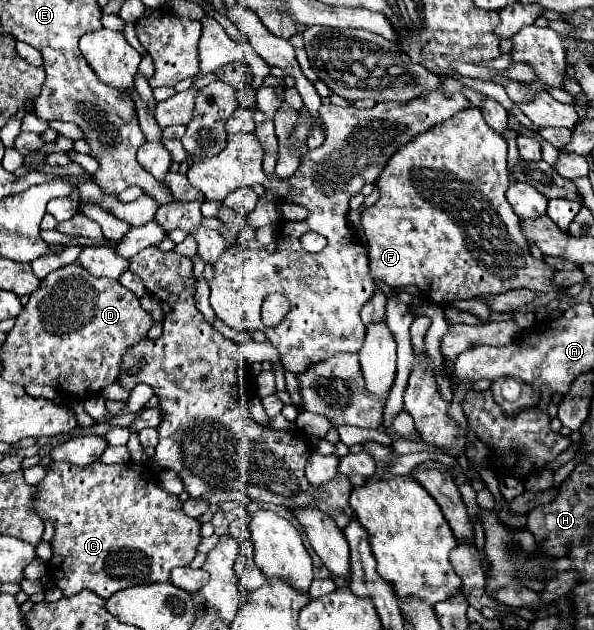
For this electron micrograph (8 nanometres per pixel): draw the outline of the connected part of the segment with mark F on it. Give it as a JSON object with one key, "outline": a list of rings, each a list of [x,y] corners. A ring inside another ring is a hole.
{"outline":[[[470,107],[464,109],[460,113],[456,113],[456,117],[444,121],[444,125],[436,125],[432,127],[428,133],[422,133],[420,137],[414,137],[408,145],[400,147],[400,151],[396,153],[396,157],[392,157],[386,165],[386,169],[382,171],[380,179],[376,181],[376,187],[380,189],[380,199],[368,207],[366,211],[362,211],[360,215],[360,223],[362,223],[362,231],[368,237],[370,243],[370,275],[374,281],[382,281],[390,287],[408,287],[408,285],[418,285],[432,303],[442,303],[442,301],[454,301],[454,299],[470,299],[470,297],[478,297],[478,295],[498,295],[498,293],[506,293],[512,289],[520,289],[526,287],[530,291],[546,291],[546,287],[542,287],[544,283],[550,283],[552,271],[548,269],[548,265],[544,261],[536,261],[530,255],[528,243],[524,241],[522,233],[520,233],[520,217],[516,217],[514,209],[508,205],[506,201],[506,189],[510,187],[508,181],[508,171],[506,171],[506,141],[502,135],[498,135],[494,129],[488,127],[488,123],[484,121],[480,109]]]}

